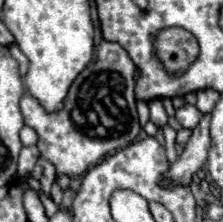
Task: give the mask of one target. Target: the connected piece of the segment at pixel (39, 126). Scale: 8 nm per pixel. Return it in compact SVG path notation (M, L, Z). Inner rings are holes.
M102 39L96 51L96 63L88 65L72 83L64 109L58 113L46 113L40 103L24 95L20 109L24 123L38 135L40 157L56 167L56 179L68 175L70 179L82 177L88 167L98 165L108 153L128 147L140 133L140 121L134 95L134 63L128 51L120 43Z

